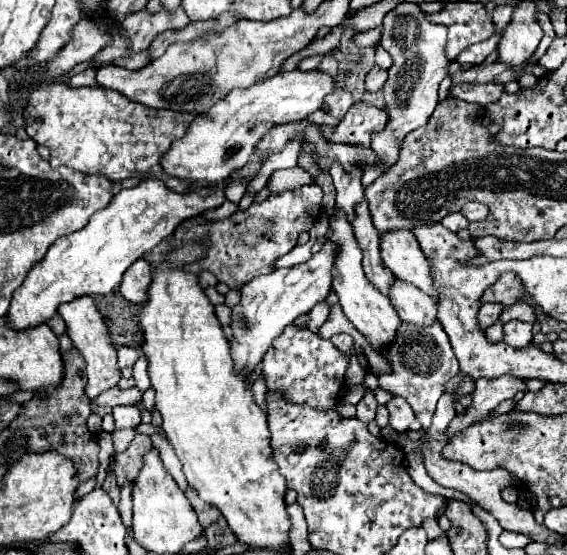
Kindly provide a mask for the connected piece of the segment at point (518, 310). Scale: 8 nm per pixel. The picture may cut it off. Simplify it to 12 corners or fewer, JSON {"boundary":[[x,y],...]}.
{"boundary":[[522,300],[502,312],[503,324],[520,320],[534,324],[536,316],[532,306]]}

